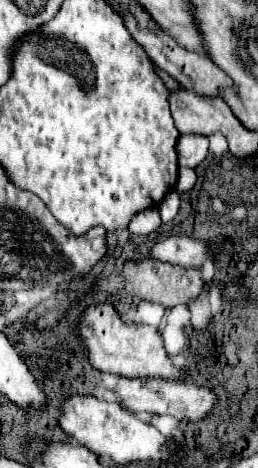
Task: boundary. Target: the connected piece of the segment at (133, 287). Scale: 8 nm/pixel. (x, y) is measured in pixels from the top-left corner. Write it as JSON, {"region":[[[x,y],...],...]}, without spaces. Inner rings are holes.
{"region":[[[133,259],[133,261],[125,263],[121,277],[123,277],[123,283],[125,283],[127,291],[137,295],[139,299],[147,299],[147,301],[159,303],[163,307],[173,307],[173,305],[179,305],[179,303],[187,303],[189,299],[193,299],[201,293],[201,287],[205,283],[197,269],[173,267],[169,263],[161,263],[161,261],[153,261],[153,259],[141,259],[141,261]]]}

